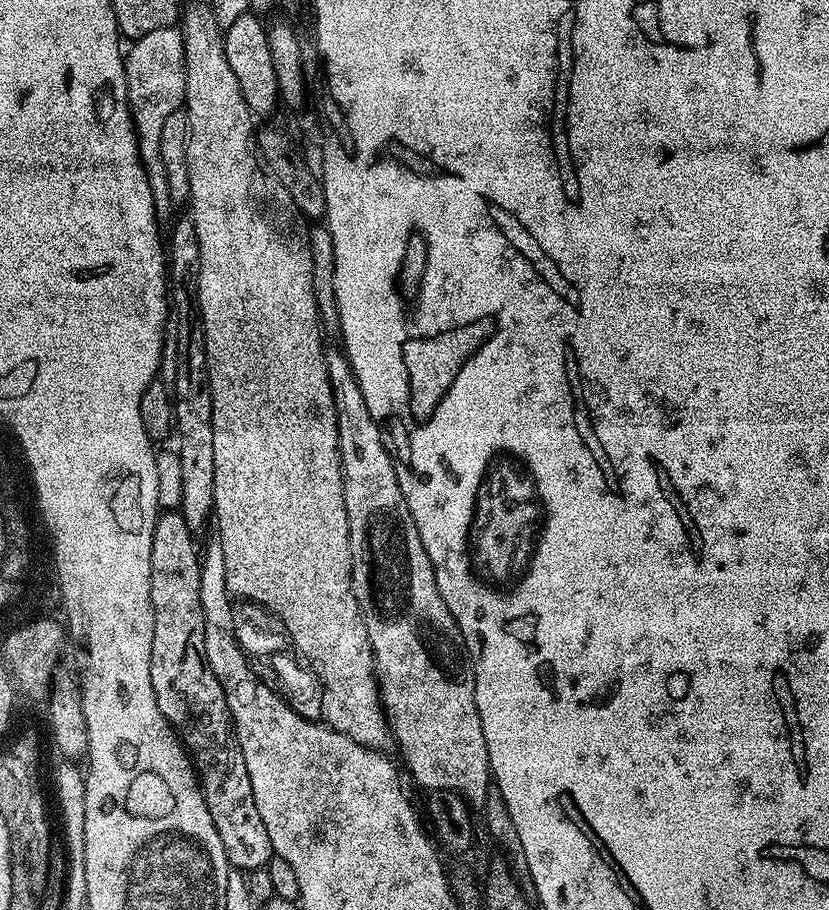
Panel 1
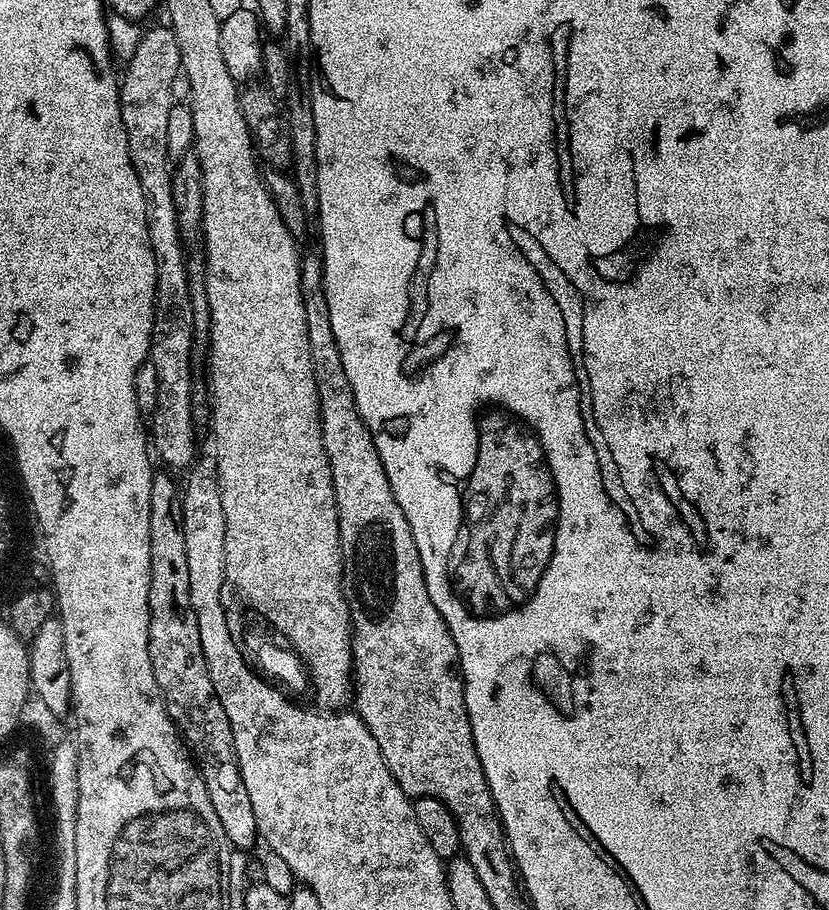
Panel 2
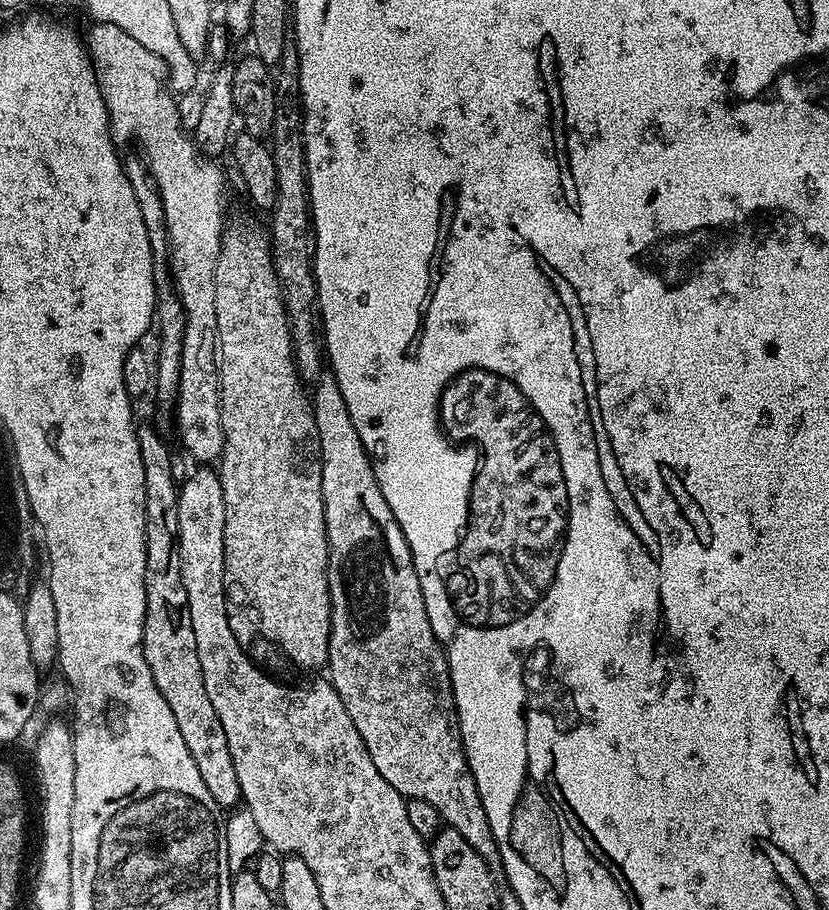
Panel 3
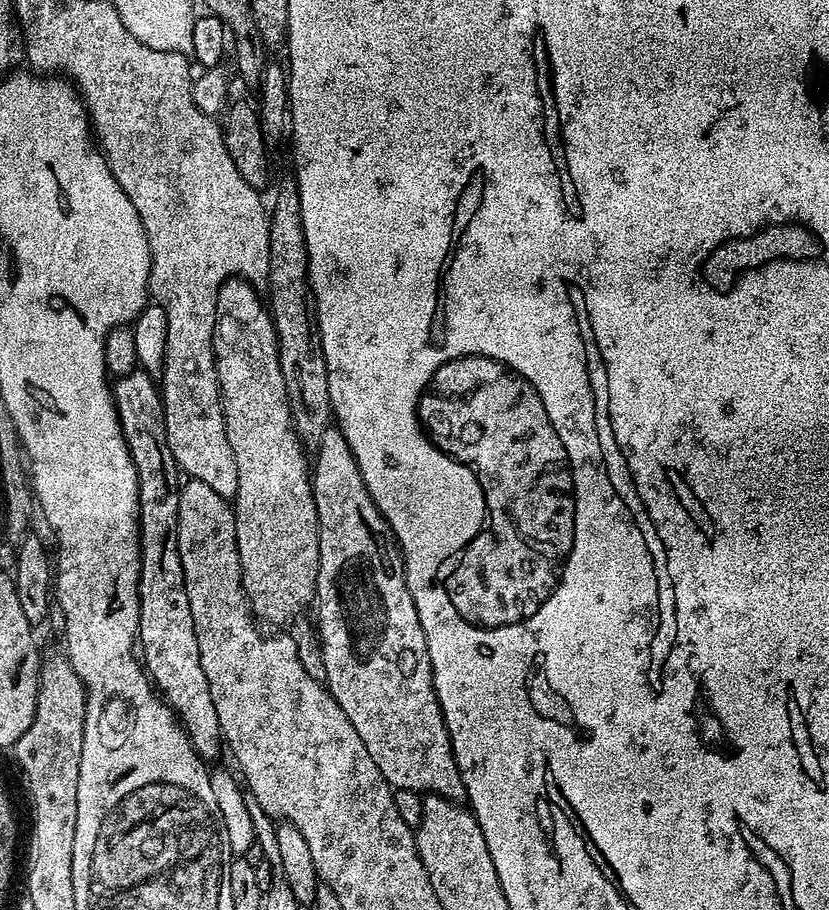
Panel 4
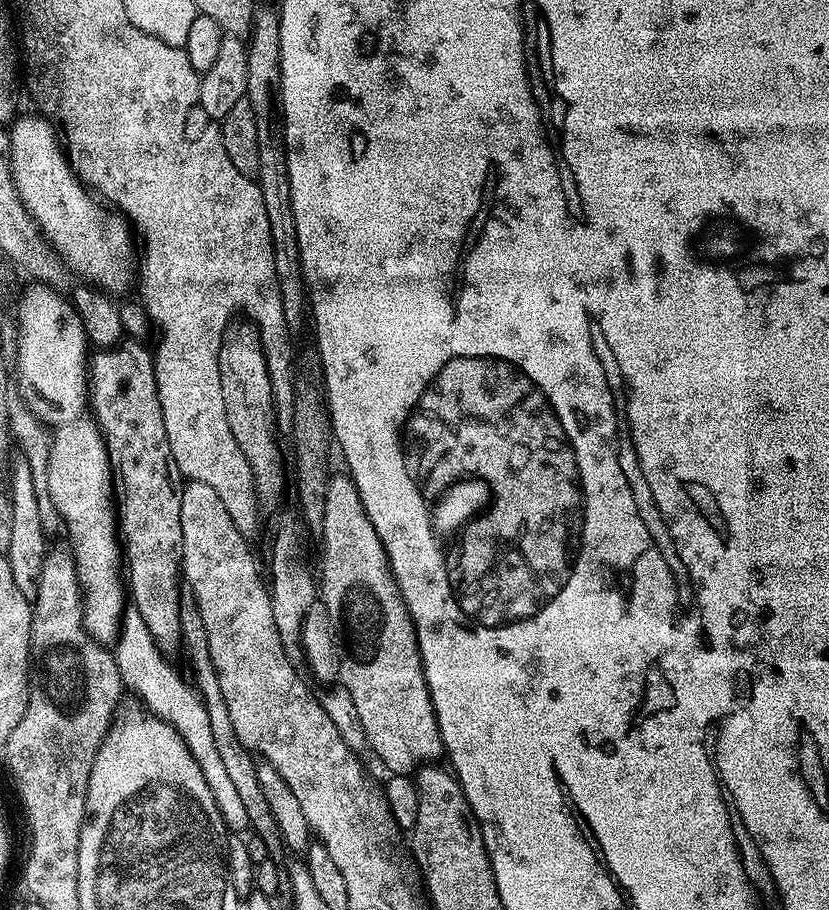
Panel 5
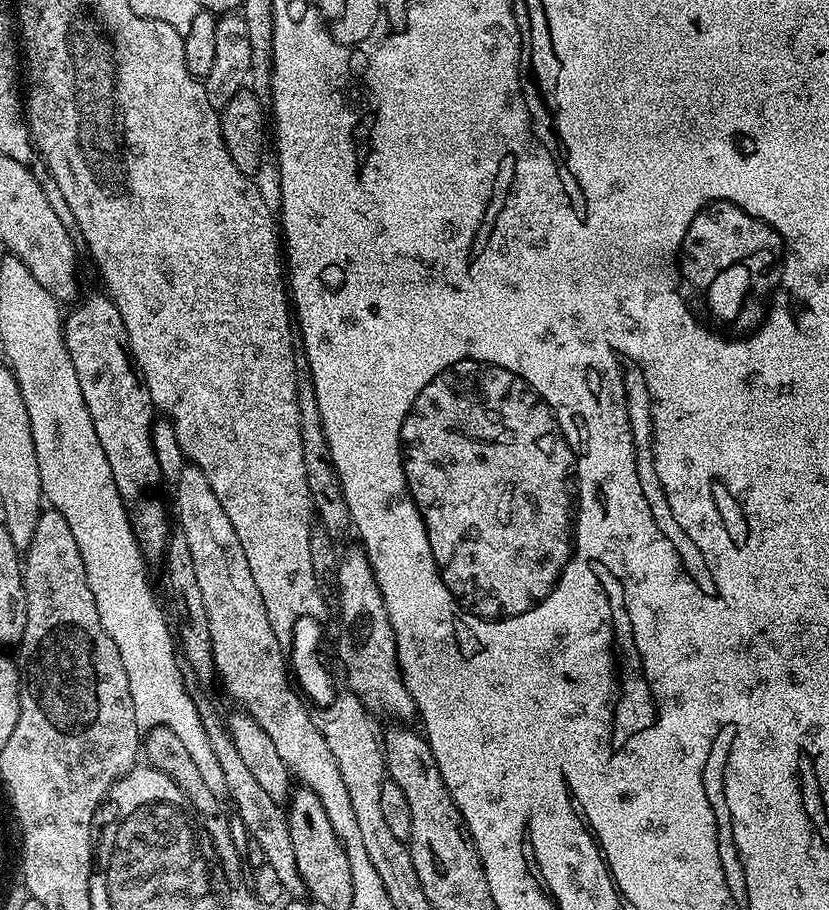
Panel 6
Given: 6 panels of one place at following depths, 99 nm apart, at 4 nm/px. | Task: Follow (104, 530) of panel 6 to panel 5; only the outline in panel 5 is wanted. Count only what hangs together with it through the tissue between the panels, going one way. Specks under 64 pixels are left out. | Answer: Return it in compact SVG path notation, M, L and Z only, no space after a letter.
M129 607L120 621L120 635L114 644L114 655L123 687L127 691L129 688L133 692L129 693L139 698L143 707L152 715L166 721L188 747L194 762L198 764L198 770L202 772L202 778L206 778L206 786L210 786L210 794L214 796L215 805L222 814L225 827L229 831L244 828L246 830L249 827L246 806L239 800L238 789L230 783L222 757L218 755L218 750L214 750L210 718L206 718L204 705L200 703L199 695L189 681L184 681L179 670L168 661L171 659L156 647L146 622L142 620L142 614L138 614L136 608Z

